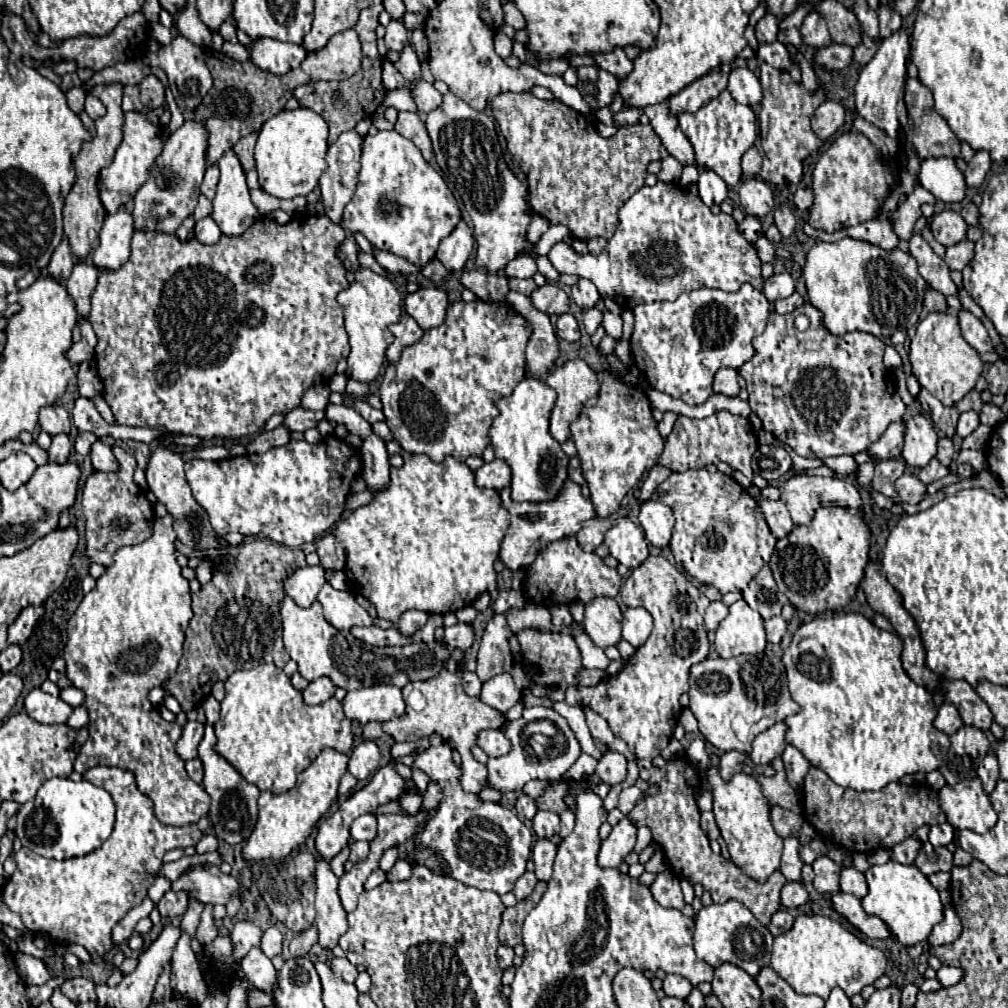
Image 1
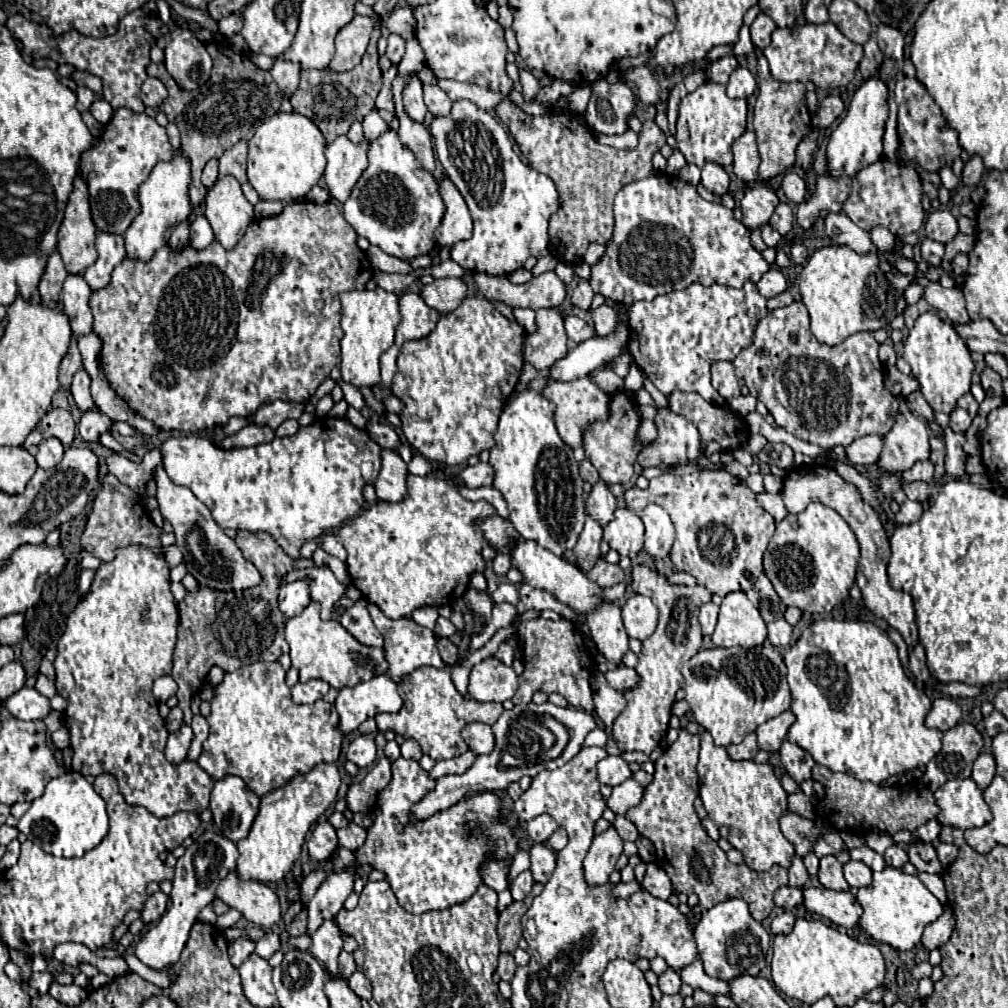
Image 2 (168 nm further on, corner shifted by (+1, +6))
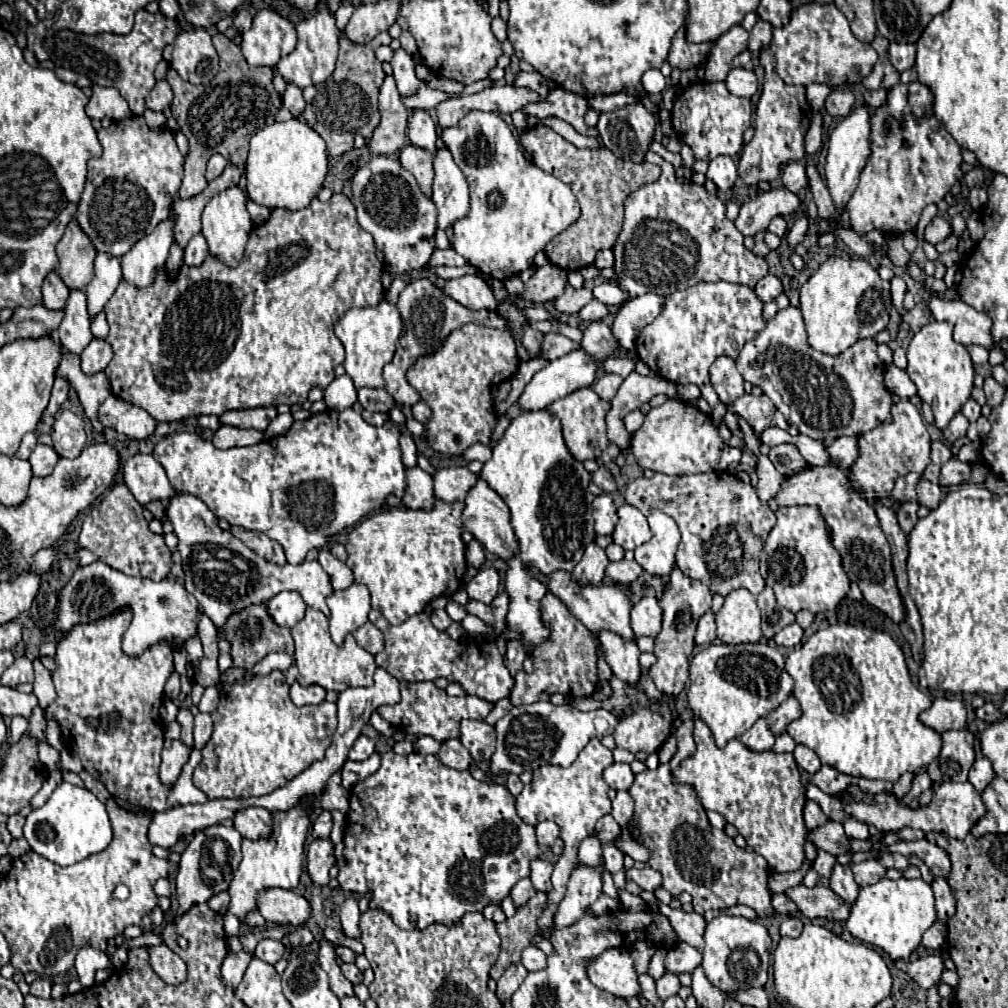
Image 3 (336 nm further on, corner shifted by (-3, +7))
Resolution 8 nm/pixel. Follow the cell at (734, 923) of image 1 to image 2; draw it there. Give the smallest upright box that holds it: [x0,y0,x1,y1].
[694,898,770,982]

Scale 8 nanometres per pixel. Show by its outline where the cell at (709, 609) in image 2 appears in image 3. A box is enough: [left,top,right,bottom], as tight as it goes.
[696,611,716,645]

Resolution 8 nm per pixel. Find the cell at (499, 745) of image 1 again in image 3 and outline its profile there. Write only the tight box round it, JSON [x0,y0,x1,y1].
[460,719,496,763]

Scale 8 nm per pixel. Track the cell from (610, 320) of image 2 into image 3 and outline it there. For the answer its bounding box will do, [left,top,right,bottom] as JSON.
[578,299,610,323]

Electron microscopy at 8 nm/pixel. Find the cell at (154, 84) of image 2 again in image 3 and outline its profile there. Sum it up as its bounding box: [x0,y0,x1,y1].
[146,81,172,111]

